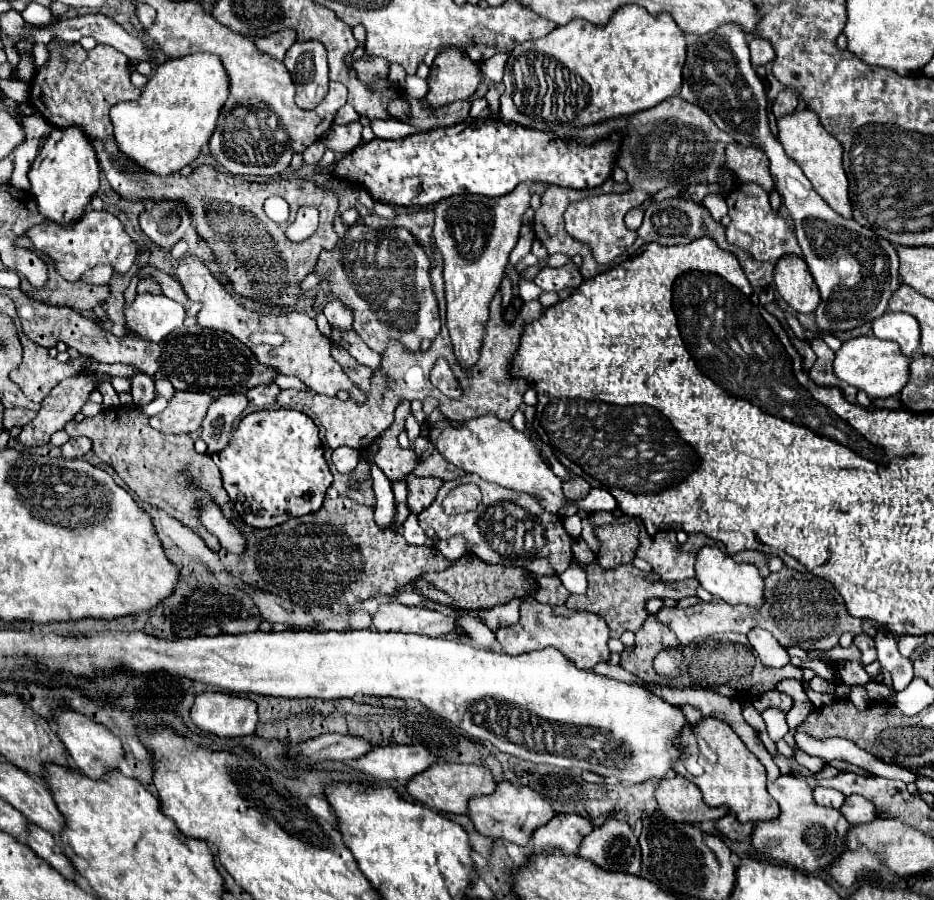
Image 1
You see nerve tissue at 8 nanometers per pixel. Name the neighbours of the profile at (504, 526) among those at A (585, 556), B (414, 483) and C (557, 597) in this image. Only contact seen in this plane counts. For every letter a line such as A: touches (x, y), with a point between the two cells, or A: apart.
A: touches (571, 550)
B: touches (434, 500)
C: touches (546, 575)

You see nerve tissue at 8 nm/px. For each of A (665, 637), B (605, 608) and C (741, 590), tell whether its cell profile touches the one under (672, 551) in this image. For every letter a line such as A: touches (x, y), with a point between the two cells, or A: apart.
A: apart
B: touches (671, 581)
C: touches (694, 565)

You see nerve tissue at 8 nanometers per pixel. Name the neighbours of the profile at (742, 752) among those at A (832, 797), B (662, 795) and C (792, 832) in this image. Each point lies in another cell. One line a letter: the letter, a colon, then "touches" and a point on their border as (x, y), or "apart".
A: apart
B: touches (702, 794)
C: touches (774, 801)

